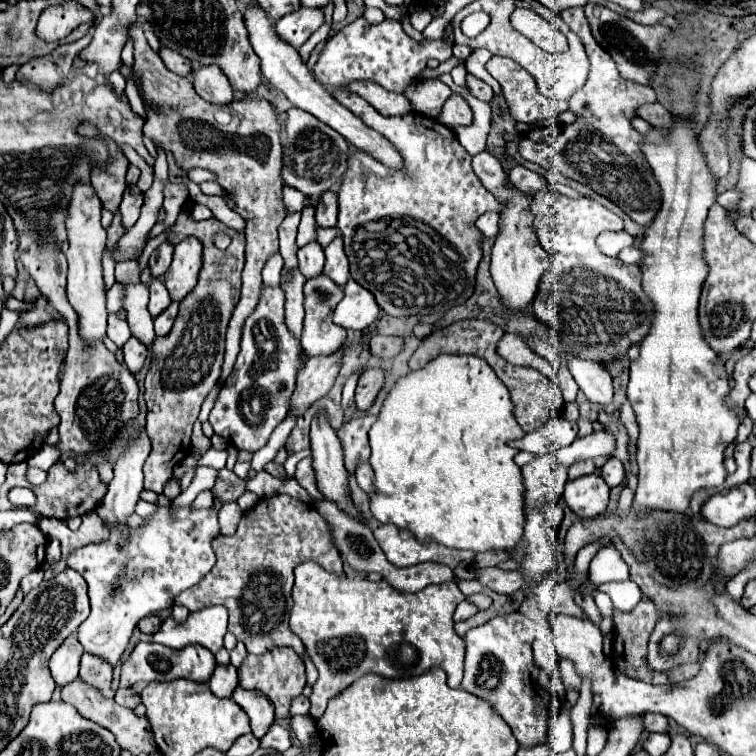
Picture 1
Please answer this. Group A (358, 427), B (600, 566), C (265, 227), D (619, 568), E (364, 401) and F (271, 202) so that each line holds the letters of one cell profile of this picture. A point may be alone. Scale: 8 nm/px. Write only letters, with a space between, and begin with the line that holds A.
A
B D
C F
E

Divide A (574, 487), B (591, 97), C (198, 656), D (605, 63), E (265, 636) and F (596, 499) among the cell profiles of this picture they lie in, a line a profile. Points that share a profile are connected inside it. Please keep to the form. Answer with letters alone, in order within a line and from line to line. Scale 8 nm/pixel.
A F
B D
C
E

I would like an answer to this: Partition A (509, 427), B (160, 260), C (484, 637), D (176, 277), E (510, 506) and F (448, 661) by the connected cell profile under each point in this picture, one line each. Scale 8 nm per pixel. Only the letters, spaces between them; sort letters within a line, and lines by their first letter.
A E
B
C
D
F

